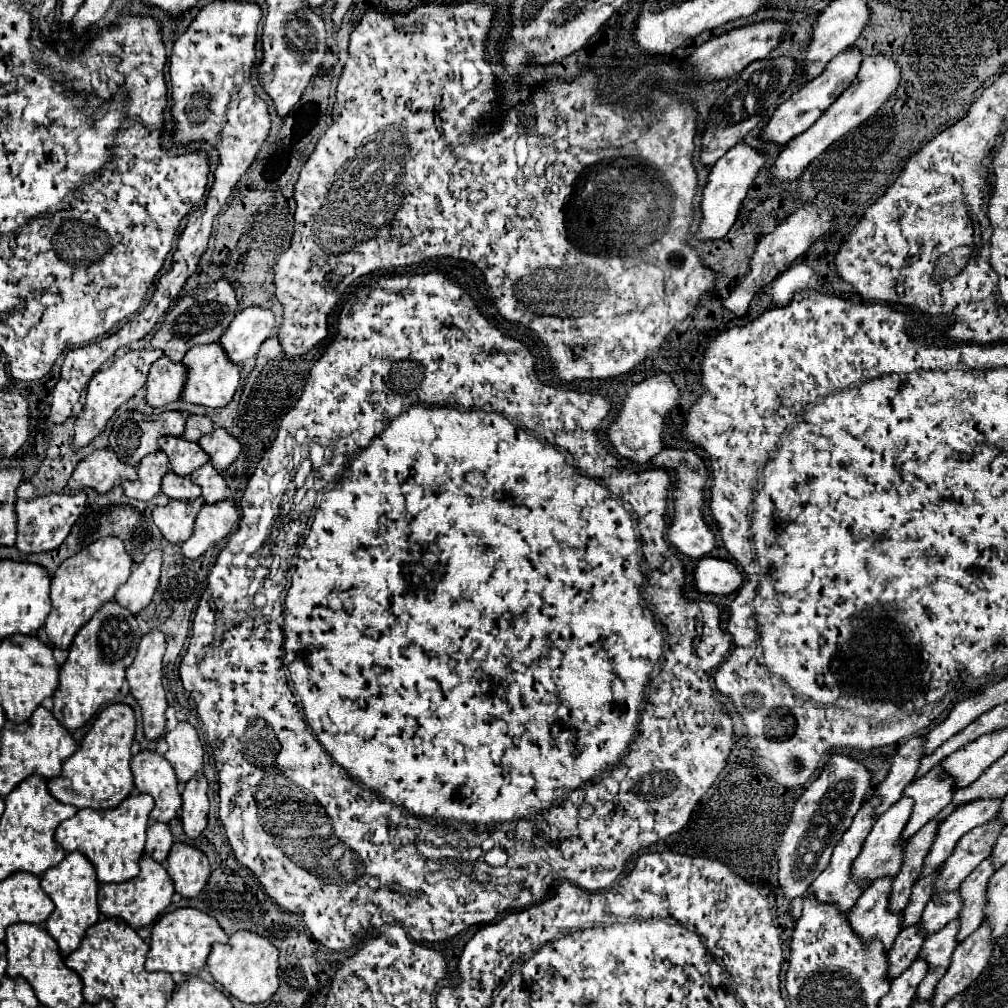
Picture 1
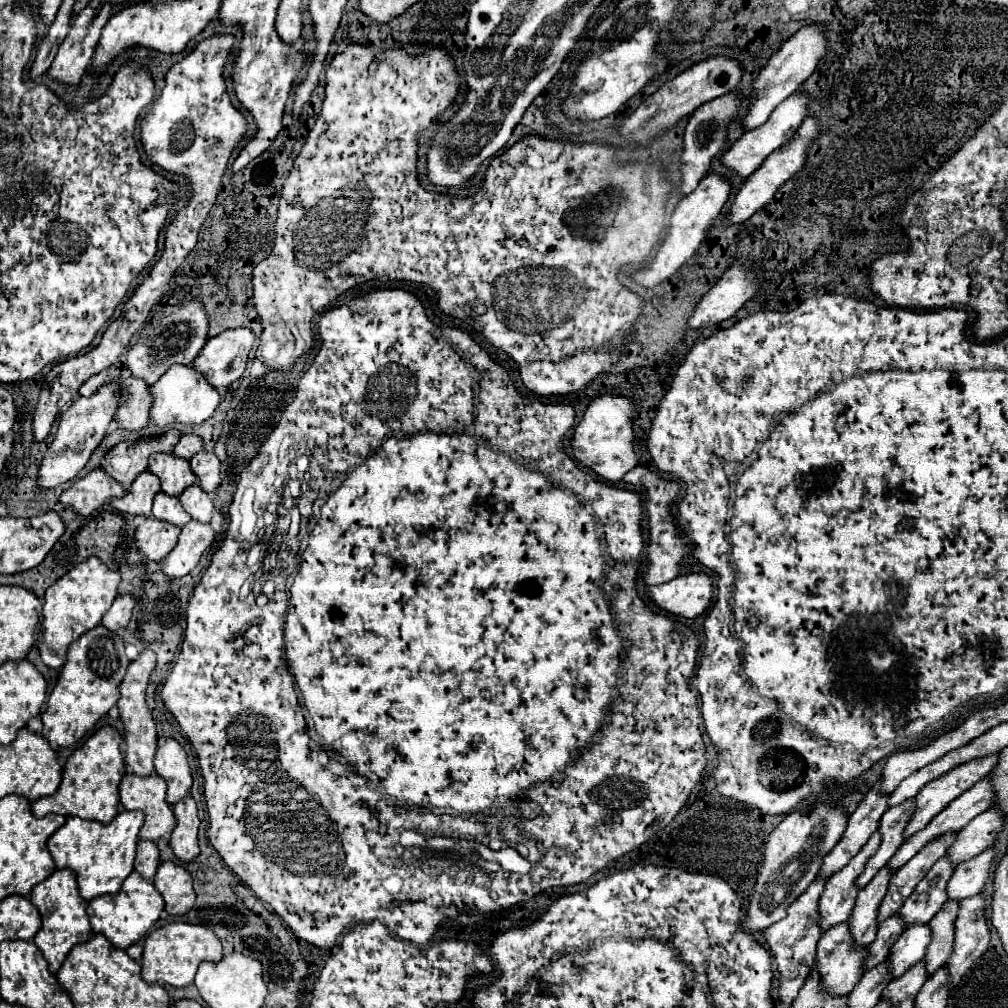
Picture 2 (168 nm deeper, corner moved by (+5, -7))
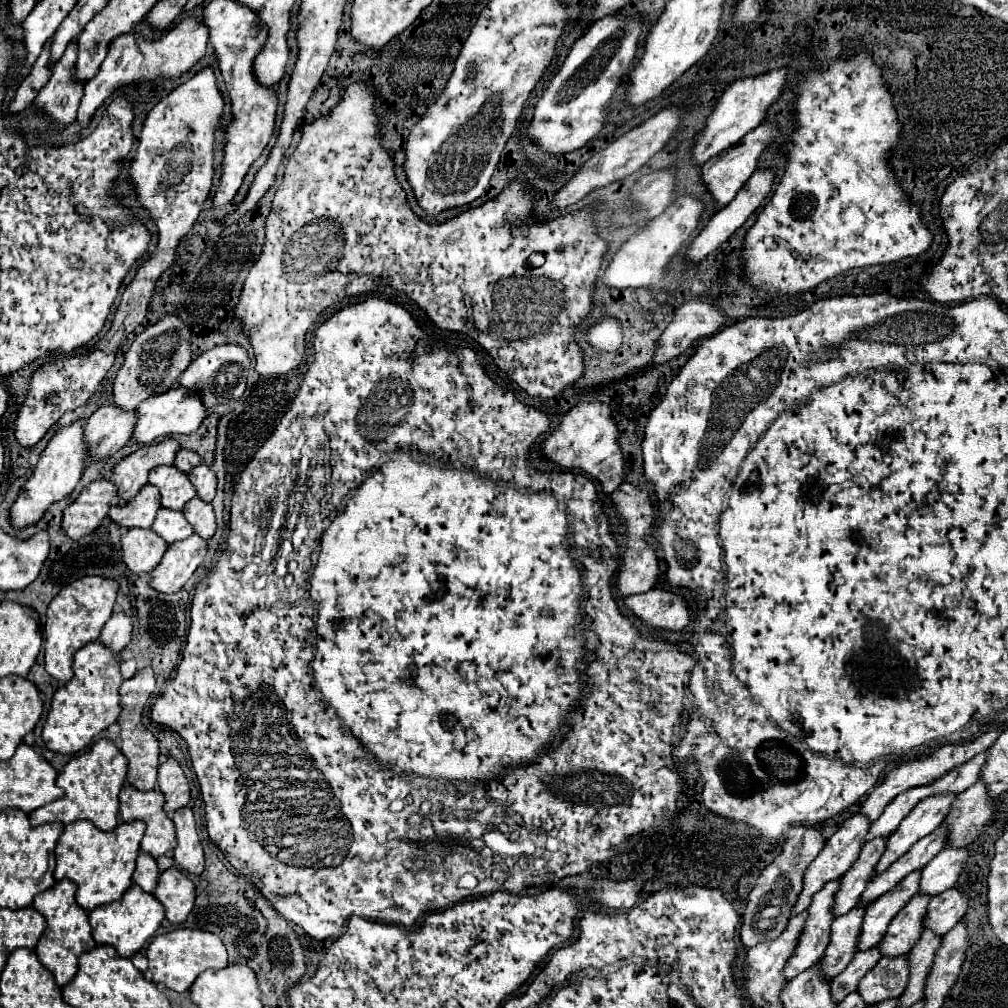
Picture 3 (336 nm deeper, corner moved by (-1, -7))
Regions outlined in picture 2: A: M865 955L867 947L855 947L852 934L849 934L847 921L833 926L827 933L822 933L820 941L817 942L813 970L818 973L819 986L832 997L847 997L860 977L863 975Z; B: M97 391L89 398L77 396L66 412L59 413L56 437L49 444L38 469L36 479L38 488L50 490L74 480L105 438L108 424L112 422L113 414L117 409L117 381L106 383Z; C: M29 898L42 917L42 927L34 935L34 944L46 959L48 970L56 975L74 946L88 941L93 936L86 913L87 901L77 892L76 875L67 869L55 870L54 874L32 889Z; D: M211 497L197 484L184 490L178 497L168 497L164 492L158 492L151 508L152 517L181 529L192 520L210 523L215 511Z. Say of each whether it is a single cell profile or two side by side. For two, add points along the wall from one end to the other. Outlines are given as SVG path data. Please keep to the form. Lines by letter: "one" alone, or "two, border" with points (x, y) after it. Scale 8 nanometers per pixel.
A: one
B: one
C: one
D: two, border (178, 497), (177, 500), (180, 507), (192, 519)

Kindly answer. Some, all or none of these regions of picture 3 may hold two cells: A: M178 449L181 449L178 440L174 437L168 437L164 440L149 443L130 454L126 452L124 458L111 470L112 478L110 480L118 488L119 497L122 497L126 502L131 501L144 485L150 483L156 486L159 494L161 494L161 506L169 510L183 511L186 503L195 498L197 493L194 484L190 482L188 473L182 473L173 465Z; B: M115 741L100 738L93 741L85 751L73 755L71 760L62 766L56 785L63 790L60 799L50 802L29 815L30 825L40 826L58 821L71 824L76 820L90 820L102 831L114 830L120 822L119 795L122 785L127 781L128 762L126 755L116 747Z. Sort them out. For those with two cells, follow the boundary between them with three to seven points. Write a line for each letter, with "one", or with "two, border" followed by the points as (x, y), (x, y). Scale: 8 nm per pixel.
A: two, border (172, 465), (161, 464), (155, 467), (148, 474), (148, 482)
B: one

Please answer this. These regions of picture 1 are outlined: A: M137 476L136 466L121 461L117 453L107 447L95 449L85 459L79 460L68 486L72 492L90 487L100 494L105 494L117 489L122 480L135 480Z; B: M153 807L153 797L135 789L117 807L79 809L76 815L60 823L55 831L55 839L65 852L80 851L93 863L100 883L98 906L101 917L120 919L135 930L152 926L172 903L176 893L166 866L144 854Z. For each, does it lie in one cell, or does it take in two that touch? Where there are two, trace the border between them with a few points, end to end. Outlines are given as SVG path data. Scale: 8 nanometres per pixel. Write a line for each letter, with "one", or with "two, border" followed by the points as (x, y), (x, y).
A: one
B: two, border (143, 853), (138, 860), (139, 871), (133, 878), (122, 882), (100, 884)

